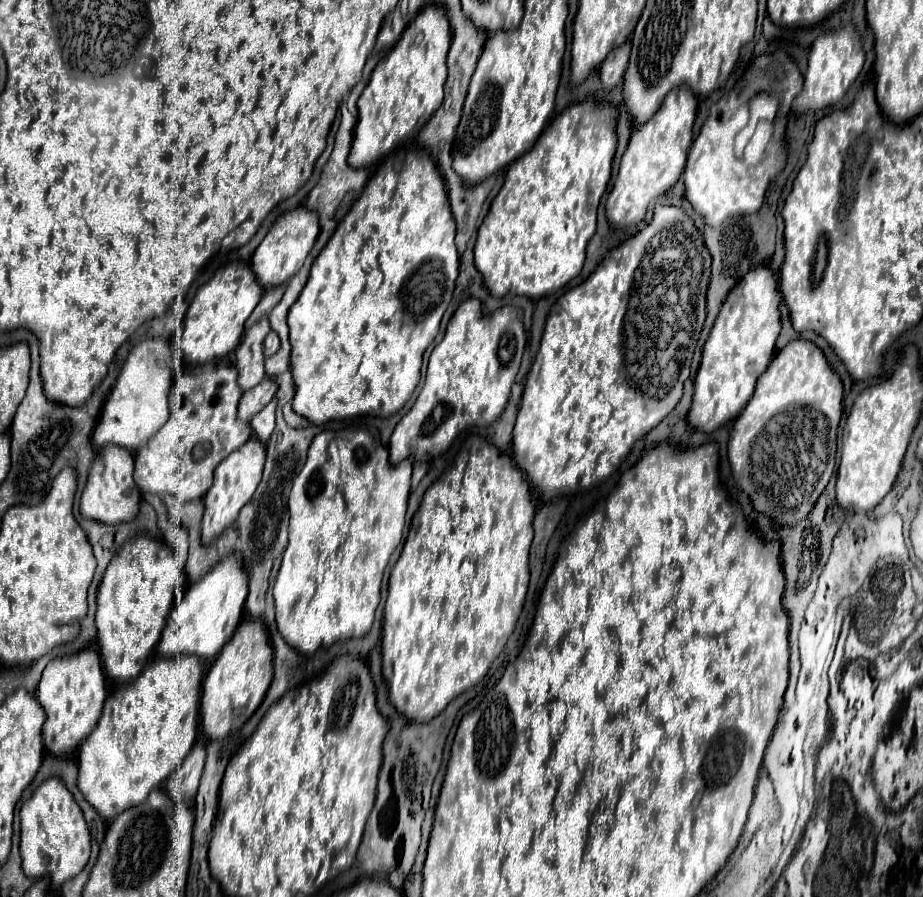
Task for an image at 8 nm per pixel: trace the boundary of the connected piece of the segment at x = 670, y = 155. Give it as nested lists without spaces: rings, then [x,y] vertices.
[[[675,87],[663,99],[659,111],[639,129],[633,131],[627,151],[623,153],[619,175],[613,191],[607,197],[605,211],[613,227],[631,227],[645,219],[647,207],[653,199],[667,193],[681,177],[687,161],[687,151],[693,139],[693,121],[697,111],[697,97],[689,87]]]

